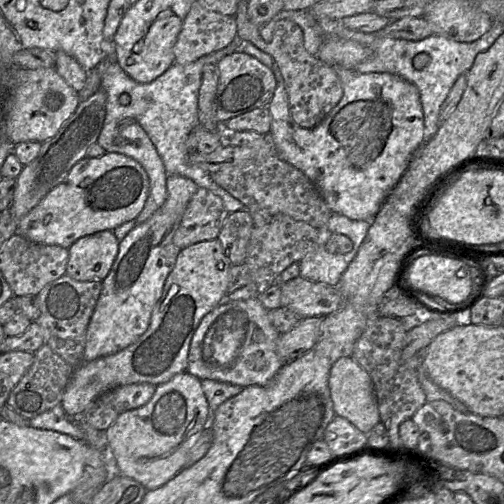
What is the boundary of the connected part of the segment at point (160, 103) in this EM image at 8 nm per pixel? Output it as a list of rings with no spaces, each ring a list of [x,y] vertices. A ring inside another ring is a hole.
[[[236,38],[226,48],[203,56],[195,62],[185,65],[174,63],[151,83],[139,83],[133,80],[116,61],[108,64],[101,78],[101,89],[107,95],[105,117],[109,117],[109,123],[118,127],[120,119],[135,119],[156,147],[163,161],[167,177],[171,175],[183,176],[193,180],[198,187],[211,190],[222,199],[224,207],[229,213],[242,211],[245,206],[216,184],[210,173],[190,164],[191,151],[187,149],[186,141],[189,134],[199,125],[198,97],[204,65],[218,65],[224,57],[233,54],[238,49],[240,49],[240,39]],[[122,94],[129,95],[130,103],[128,105],[119,103],[119,97]]]

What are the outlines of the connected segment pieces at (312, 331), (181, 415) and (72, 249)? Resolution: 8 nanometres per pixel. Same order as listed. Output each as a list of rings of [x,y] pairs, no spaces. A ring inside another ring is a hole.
[[[323,317],[302,318],[289,332],[280,335],[277,352],[284,363],[295,360],[307,353],[316,344]]]
[[[187,371],[179,373],[168,382],[157,385],[148,403],[122,413],[105,430],[107,446],[116,462],[119,475],[139,482],[147,491],[150,491],[166,484],[185,467],[192,440],[208,427],[211,417],[201,385],[201,380]]]
[[[110,230],[78,239],[68,248],[65,275],[81,282],[102,282],[117,257],[119,244]]]

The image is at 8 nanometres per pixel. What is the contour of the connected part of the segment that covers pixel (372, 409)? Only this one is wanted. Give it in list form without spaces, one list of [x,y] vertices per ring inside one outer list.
[[[351,356],[339,358],[331,367],[328,385],[337,416],[346,418],[361,432],[368,434],[380,422],[373,381],[367,371]]]

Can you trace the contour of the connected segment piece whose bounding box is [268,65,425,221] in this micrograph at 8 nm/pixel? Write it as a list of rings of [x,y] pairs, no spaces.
[[[334,65],[333,68],[341,81],[343,96],[329,114],[312,129],[299,127],[294,122],[285,85],[277,83],[268,106],[272,116],[270,136],[277,155],[301,170],[311,180],[332,213],[344,215],[352,220],[371,221],[408,168],[415,152],[425,143],[420,94],[414,84],[397,75],[362,74],[339,65]]]

